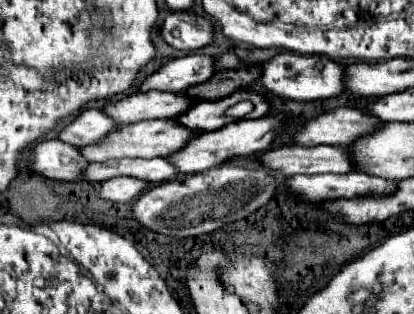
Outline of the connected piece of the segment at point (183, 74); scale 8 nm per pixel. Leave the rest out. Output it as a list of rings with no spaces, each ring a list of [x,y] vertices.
[[[193,53],[179,59],[169,61],[163,65],[157,73],[147,77],[141,85],[141,91],[149,89],[161,89],[161,91],[173,91],[181,93],[197,83],[205,83],[215,73],[215,57]]]

